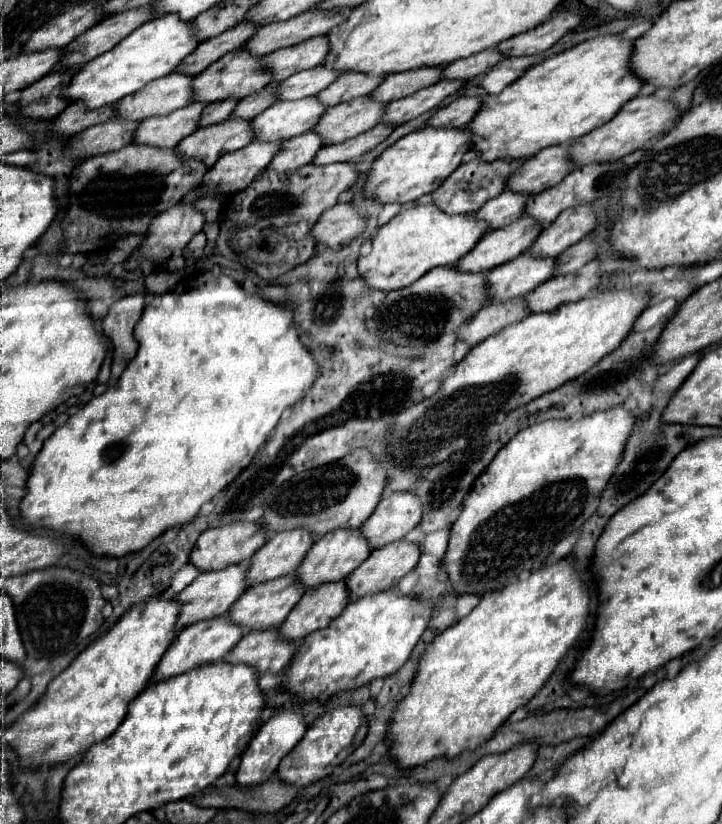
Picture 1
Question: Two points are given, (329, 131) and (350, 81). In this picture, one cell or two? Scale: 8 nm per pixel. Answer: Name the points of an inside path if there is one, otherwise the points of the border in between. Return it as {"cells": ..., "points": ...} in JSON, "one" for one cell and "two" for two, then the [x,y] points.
{"cells":"two","points":[[328,107],[336,106],[337,104],[341,104],[341,102],[348,102],[349,100],[353,100],[353,98],[360,98],[361,96],[371,95]]}

